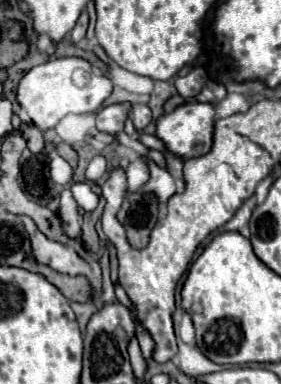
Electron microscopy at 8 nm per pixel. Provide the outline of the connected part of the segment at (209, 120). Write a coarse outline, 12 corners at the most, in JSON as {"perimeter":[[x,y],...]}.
{"perimeter":[[186,103],[156,119],[156,137],[182,161],[212,147],[214,107]]}

